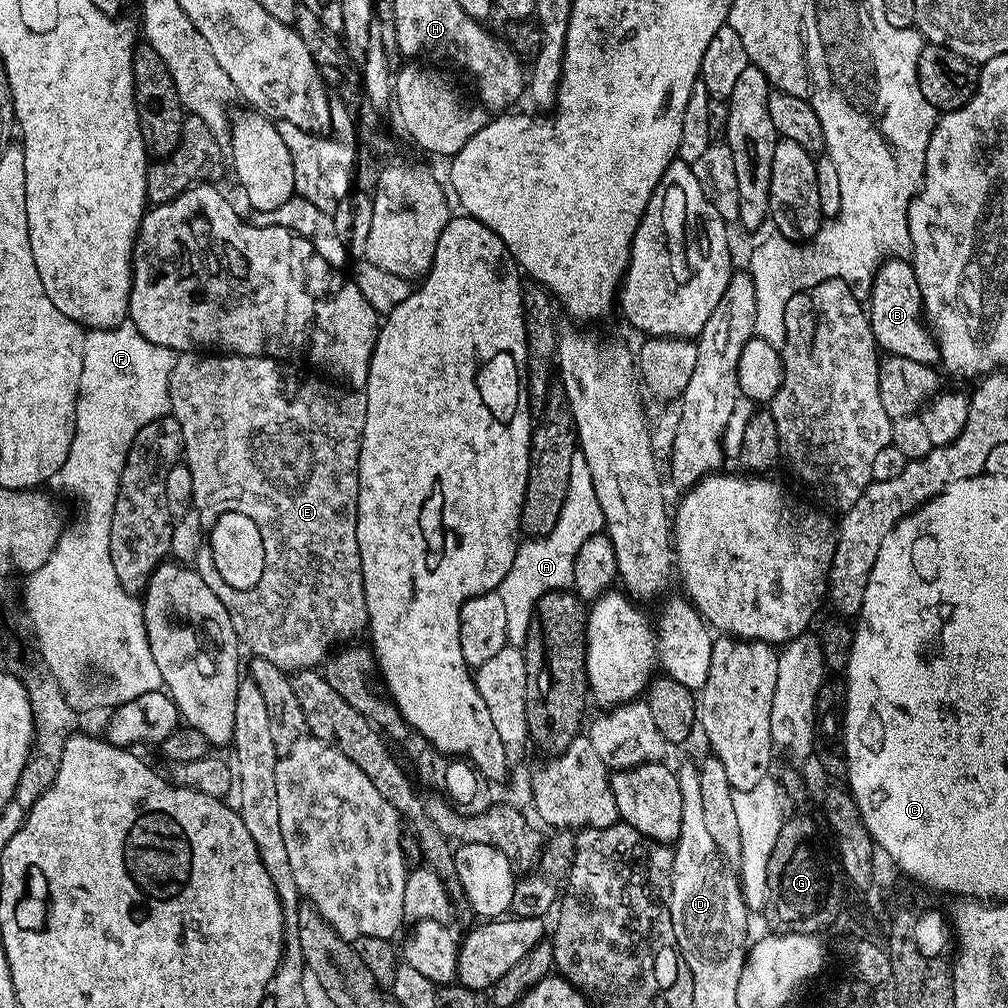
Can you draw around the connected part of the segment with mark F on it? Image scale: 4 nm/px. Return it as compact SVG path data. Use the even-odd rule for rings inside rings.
M131 322L119 324L116 328L93 328L89 331L85 338L85 354L82 359L82 376L80 389L77 392L77 420L74 426L73 441L70 444L66 462L58 475L59 481L62 480L63 486L75 496L80 502L80 519L73 524L70 530L72 536L89 535L90 530L94 530L95 535L108 536L111 531L111 523L114 518L114 505L117 501L118 486L120 485L122 468L126 462L126 454L130 450L130 446L134 442L134 434L138 434L138 430L142 430L142 426L146 426L146 422L154 422L162 416L171 413L171 404L169 402L169 386L170 374L173 370L173 362L175 353L169 348L158 346L154 342L150 342L139 332Z

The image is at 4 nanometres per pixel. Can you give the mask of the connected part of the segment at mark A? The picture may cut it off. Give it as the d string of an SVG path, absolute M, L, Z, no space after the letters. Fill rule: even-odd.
M576 451L574 462L570 462L570 486L566 490L566 502L562 502L562 514L558 514L558 522L554 522L554 530L539 538L528 538L517 547L514 562L502 578L499 594L502 606L506 610L506 634L511 647L523 649L528 643L532 617L536 614L536 604L547 592L563 592L572 588L574 582L574 558L578 550L582 550L582 542L591 536L599 536L604 532L604 515L602 506L598 506L598 494L594 494L594 482L590 478L590 466L586 466L586 458Z

